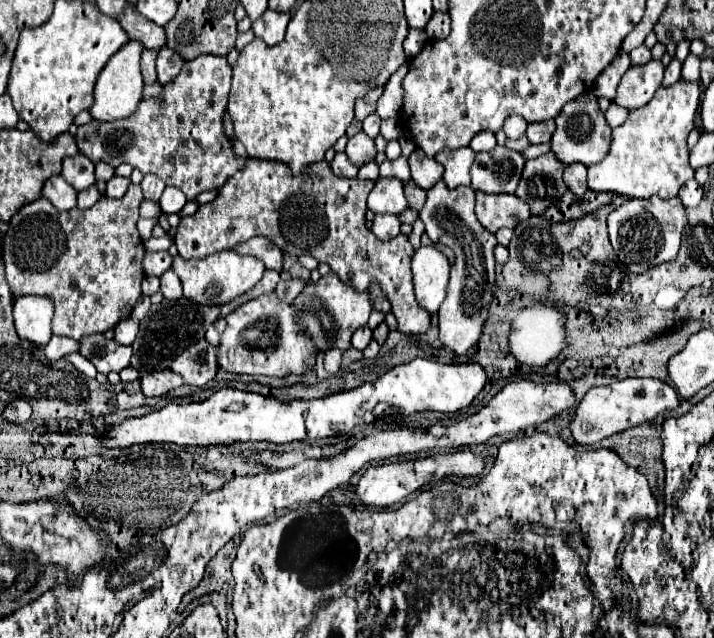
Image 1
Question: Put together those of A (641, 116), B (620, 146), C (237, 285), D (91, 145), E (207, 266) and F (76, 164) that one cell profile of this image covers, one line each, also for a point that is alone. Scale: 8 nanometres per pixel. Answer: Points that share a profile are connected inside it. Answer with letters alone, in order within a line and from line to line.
A B
C E
D
F

